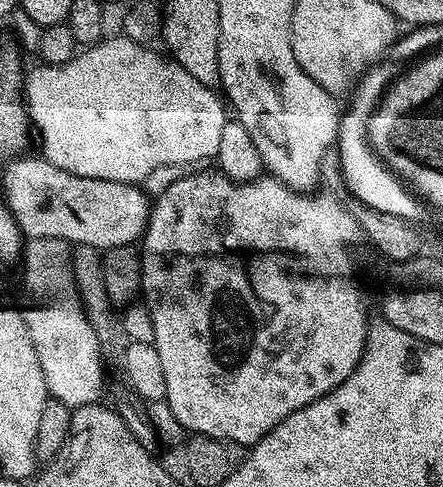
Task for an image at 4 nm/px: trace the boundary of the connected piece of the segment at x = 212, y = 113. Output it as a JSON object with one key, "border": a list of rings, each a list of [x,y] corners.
{"border":[[[126,36],[118,37],[104,37],[102,42],[86,47],[82,52],[76,53],[75,57],[60,66],[39,64],[36,70],[28,69],[26,71],[25,105],[27,117],[31,119],[37,138],[39,134],[39,142],[43,145],[42,157],[46,158],[49,164],[53,164],[65,172],[73,172],[77,176],[96,178],[97,180],[117,180],[118,182],[130,182],[132,184],[143,184],[151,172],[167,164],[203,164],[206,163],[203,162],[206,158],[214,159],[217,148],[221,148],[221,132],[229,121],[229,110],[224,99],[212,87],[206,86],[196,77],[191,76],[173,57],[162,58],[157,51],[150,50],[147,44],[142,41]]]}

